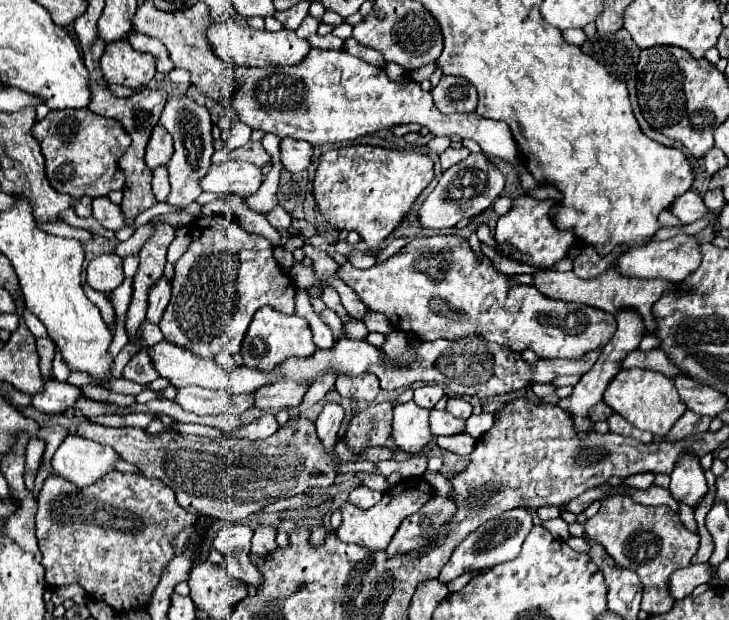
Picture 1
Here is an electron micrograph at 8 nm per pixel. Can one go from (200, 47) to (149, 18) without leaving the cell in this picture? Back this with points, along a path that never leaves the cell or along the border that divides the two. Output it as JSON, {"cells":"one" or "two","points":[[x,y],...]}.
{"cells":"one","points":[[197,33]]}

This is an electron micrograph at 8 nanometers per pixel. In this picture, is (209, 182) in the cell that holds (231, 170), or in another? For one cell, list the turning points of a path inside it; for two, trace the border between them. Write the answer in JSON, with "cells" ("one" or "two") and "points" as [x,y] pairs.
{"cells":"one","points":[[221,179]]}

